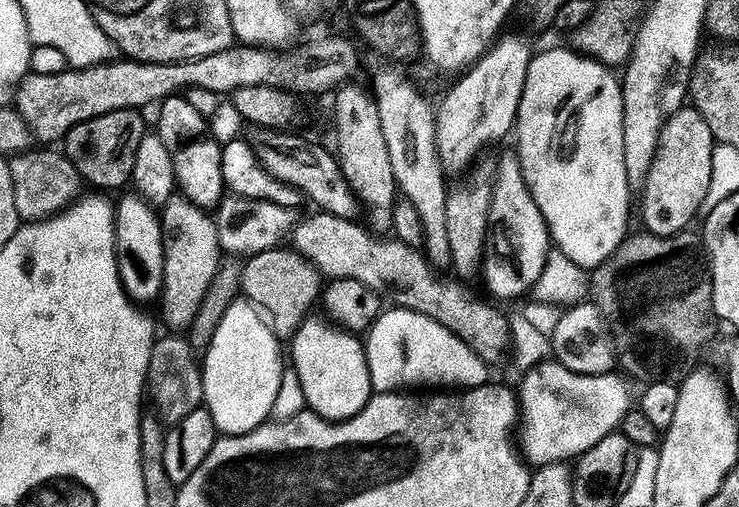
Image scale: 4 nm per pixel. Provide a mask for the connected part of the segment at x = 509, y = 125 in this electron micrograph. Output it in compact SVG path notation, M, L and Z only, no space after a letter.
M503 36L457 79L461 80L445 94L440 108L438 104L435 109L436 149L445 173L463 173L491 140L500 140L513 131L534 52L528 49L526 37Z

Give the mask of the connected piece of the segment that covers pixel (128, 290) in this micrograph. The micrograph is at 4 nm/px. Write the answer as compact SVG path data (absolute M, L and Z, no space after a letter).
M135 194L124 196L114 204L114 242L118 278L128 299L140 306L148 306L160 295L164 284L164 251L162 230L157 209Z

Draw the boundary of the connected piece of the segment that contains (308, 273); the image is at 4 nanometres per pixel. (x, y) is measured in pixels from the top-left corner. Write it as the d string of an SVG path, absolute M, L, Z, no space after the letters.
M277 246L247 257L241 265L241 293L253 306L265 312L268 323L279 341L289 341L311 311L312 302L319 297L322 278L308 260L290 248Z

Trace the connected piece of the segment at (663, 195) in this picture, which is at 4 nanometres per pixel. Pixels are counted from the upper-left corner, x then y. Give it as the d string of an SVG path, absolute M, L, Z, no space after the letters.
M692 106L679 108L664 123L654 150L654 162L650 162L650 170L638 189L643 231L656 236L677 236L697 218L710 187L711 158L715 148L710 127Z

